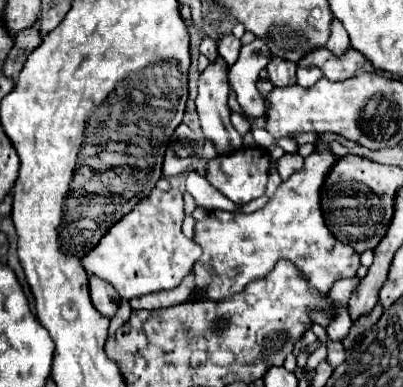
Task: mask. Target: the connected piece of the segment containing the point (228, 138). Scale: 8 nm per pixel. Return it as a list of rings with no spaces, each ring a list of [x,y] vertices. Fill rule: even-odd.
[[[219,57],[215,63],[199,77],[199,95],[197,95],[197,113],[201,121],[203,135],[211,139],[217,147],[217,153],[231,153],[243,145],[241,135],[233,129],[229,121],[229,85],[227,85],[227,63]]]

